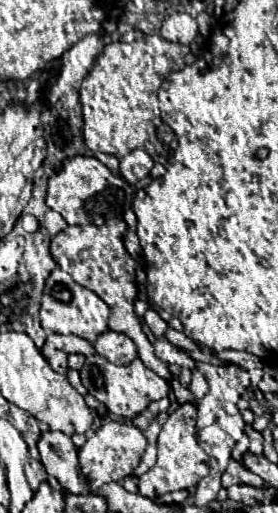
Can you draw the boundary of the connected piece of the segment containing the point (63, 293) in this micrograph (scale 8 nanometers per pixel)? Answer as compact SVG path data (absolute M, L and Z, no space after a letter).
M59 267L53 269L53 273L47 279L47 287L39 311L39 321L45 331L59 335L77 335L93 343L101 333L107 331L107 319L109 319L109 307L97 295L77 285L67 271Z

